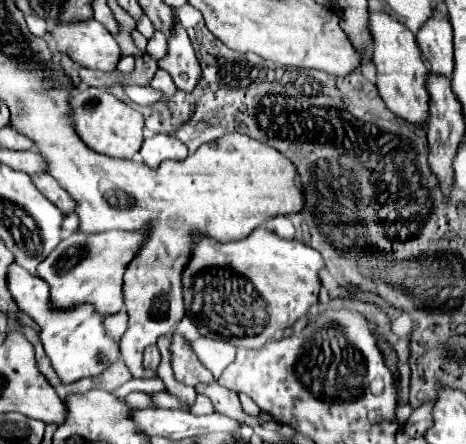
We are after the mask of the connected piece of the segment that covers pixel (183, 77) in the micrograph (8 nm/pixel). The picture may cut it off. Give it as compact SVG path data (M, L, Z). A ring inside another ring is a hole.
M179 22L173 28L173 36L169 38L169 52L159 62L159 68L167 70L175 86L183 92L193 92L203 78L195 50L189 42L187 32L181 28Z

